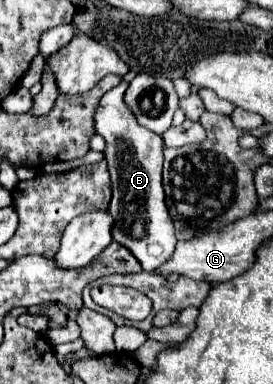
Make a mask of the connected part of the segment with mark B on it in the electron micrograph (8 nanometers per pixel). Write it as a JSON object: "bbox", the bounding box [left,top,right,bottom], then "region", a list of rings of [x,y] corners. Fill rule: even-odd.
{"bbox":[94,82,176,272],"region":[[[120,82],[112,90],[108,90],[96,112],[94,112],[94,128],[106,140],[106,162],[108,172],[112,176],[112,202],[108,212],[114,218],[112,238],[126,246],[142,264],[146,272],[154,272],[160,262],[170,258],[176,246],[172,218],[164,204],[162,190],[162,138],[144,126],[138,126],[132,110],[124,102],[124,92],[128,84]],[[136,226],[144,228],[142,236],[134,236]]]}

